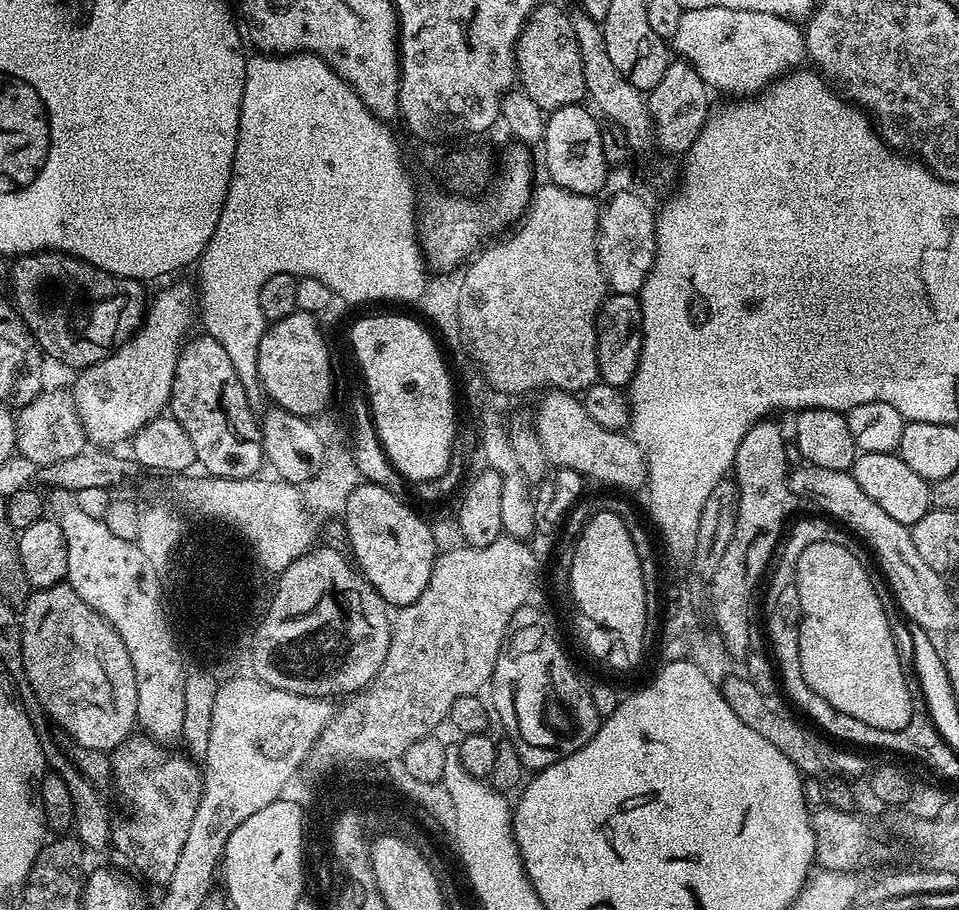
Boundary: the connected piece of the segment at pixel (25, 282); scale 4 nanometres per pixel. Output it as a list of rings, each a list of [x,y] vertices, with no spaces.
[[[30,252],[10,264],[10,296],[45,357],[61,360],[73,370],[88,368],[112,355],[132,339],[146,315],[145,285],[112,276],[64,252]]]

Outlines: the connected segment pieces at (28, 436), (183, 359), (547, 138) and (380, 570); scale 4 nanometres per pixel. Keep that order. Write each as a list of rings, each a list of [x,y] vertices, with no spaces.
[[[56,388],[53,392],[44,390],[29,404],[15,413],[16,452],[35,466],[65,461],[85,451],[84,427],[76,413],[71,391]]]
[[[207,334],[193,335],[181,347],[178,366],[174,370],[174,386],[170,401],[170,414],[190,434],[190,442],[194,442],[196,464],[207,475],[231,480],[247,480],[255,477],[256,472],[265,463],[264,447],[260,437],[260,420],[257,413],[250,406],[246,398],[246,390],[242,390],[242,382],[238,382],[238,374],[234,374],[234,365],[231,364],[226,350],[214,342]]]
[[[583,103],[567,104],[547,113],[544,122],[544,139],[542,141],[542,149],[544,148],[544,168],[548,171],[547,179],[551,183],[562,186],[579,196],[596,196],[600,194],[600,191],[604,188],[604,183],[608,180],[610,165],[608,165],[606,158],[602,154],[601,121],[595,115],[592,117],[584,107],[585,105]]]
[[[361,482],[347,501],[345,524],[350,530],[346,541],[355,567],[385,604],[396,610],[405,608],[426,590],[438,555],[431,526],[399,499],[397,493],[380,485]]]

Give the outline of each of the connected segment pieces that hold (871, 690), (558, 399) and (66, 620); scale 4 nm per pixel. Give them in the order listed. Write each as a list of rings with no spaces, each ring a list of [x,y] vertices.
[[[814,542],[802,550],[796,567],[796,585],[800,599],[800,633],[798,634],[798,658],[802,662],[802,678],[814,694],[826,698],[834,710],[866,722],[878,730],[902,730],[912,717],[912,699],[907,689],[893,635],[886,622],[885,611],[871,586],[871,571],[864,560],[850,554],[834,542]]]
[[[548,390],[541,396],[544,397],[536,408],[534,427],[542,450],[556,468],[573,468],[589,481],[613,484],[616,488],[636,488],[639,484],[641,487],[647,481],[648,467],[644,464],[644,452],[631,435],[598,426],[598,422],[586,414],[583,403],[575,395]]]
[[[67,582],[49,588],[37,588],[27,599],[23,601],[24,612],[22,608],[20,616],[25,681],[37,695],[49,721],[57,729],[60,727],[72,739],[73,745],[111,753],[123,740],[133,735],[137,727],[138,691],[134,665],[122,638],[102,614],[96,613],[78,598]]]

